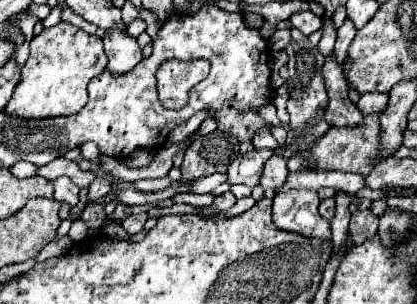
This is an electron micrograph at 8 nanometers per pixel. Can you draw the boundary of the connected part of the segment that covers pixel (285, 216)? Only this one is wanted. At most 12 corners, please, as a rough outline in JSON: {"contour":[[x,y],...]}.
{"contour":[[279,190],[279,230],[329,240],[315,190]]}

